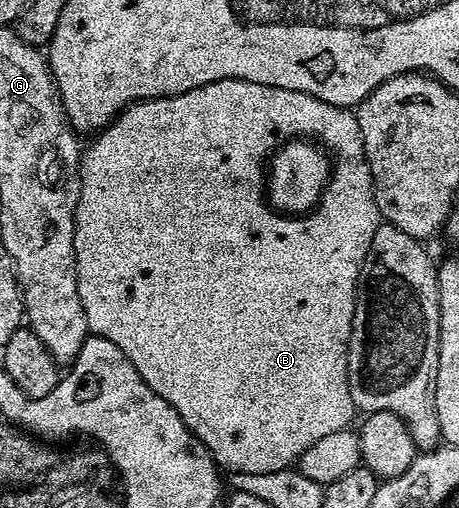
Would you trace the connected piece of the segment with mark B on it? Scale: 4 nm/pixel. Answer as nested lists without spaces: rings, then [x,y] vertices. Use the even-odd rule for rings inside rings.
[[[226,78],[225,80],[217,80],[213,84],[205,84],[201,88],[193,88],[189,92],[181,92],[177,96],[145,98],[132,102],[124,110],[120,110],[117,117],[92,138],[95,139],[88,146],[86,143],[79,160],[81,192],[75,209],[75,249],[78,253],[79,292],[88,331],[100,334],[105,340],[112,340],[113,344],[117,344],[117,348],[121,348],[121,352],[125,352],[129,356],[133,368],[137,368],[142,373],[145,384],[149,384],[153,388],[153,392],[157,392],[157,396],[161,396],[161,400],[174,405],[177,416],[183,417],[183,422],[186,426],[191,427],[199,441],[213,444],[216,463],[224,471],[275,474],[282,470],[290,470],[298,463],[300,456],[308,448],[317,444],[317,440],[322,440],[324,436],[330,436],[332,432],[348,429],[352,425],[351,421],[357,417],[353,396],[349,392],[349,376],[347,375],[347,353],[349,352],[349,340],[353,328],[355,296],[359,289],[359,276],[363,273],[363,261],[367,258],[373,240],[373,232],[377,232],[377,228],[381,225],[381,215],[375,199],[375,185],[371,179],[371,169],[365,156],[363,137],[361,136],[361,128],[355,119],[355,110],[346,106],[325,104],[325,100],[317,100],[317,96],[309,96],[305,92],[297,92],[289,88],[273,88],[269,84],[253,84],[249,80]],[[287,134],[319,134],[319,138],[327,138],[327,142],[331,142],[331,146],[335,146],[335,150],[339,150],[339,178],[335,178],[335,186],[331,186],[331,194],[327,194],[327,201],[322,204],[320,210],[310,214],[304,221],[276,217],[274,214],[268,213],[263,202],[258,200],[261,183],[256,168],[257,162],[262,160],[263,156],[267,154],[267,150],[271,150],[271,146],[275,146],[275,142],[279,142],[279,138],[287,138]]]

